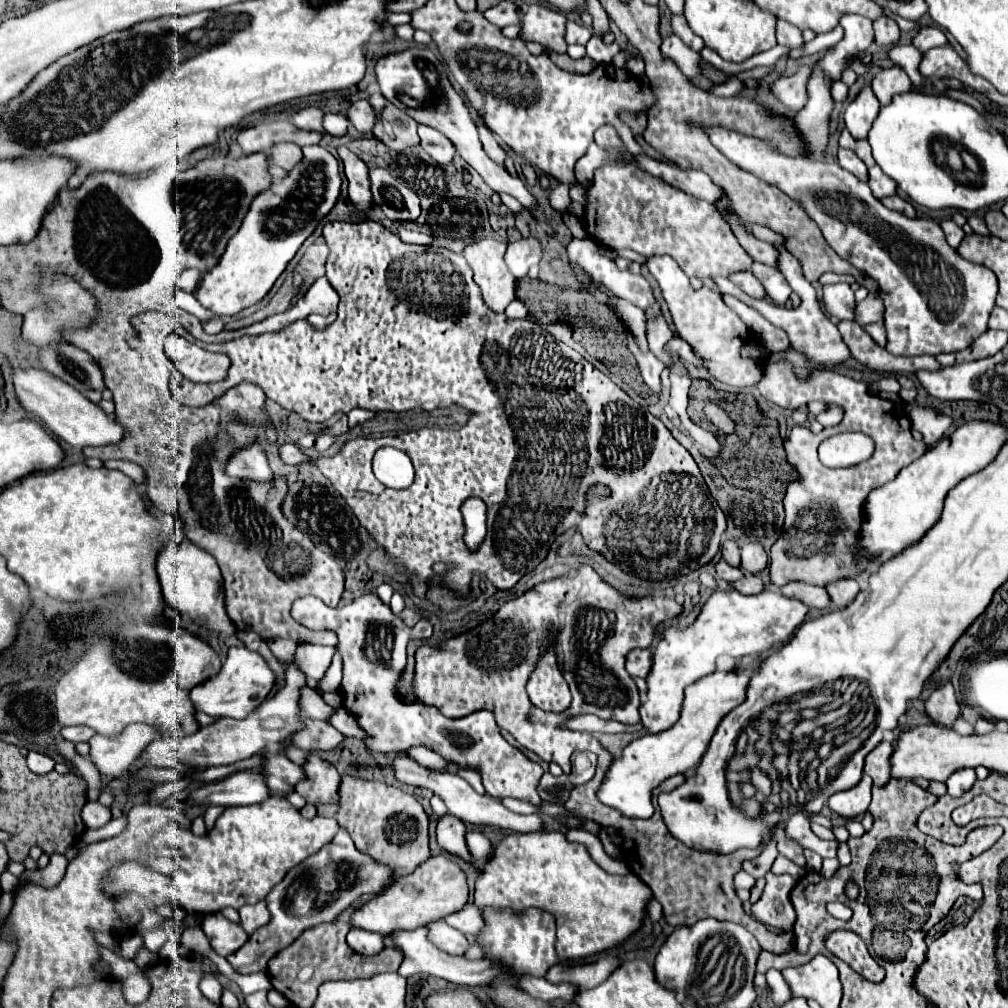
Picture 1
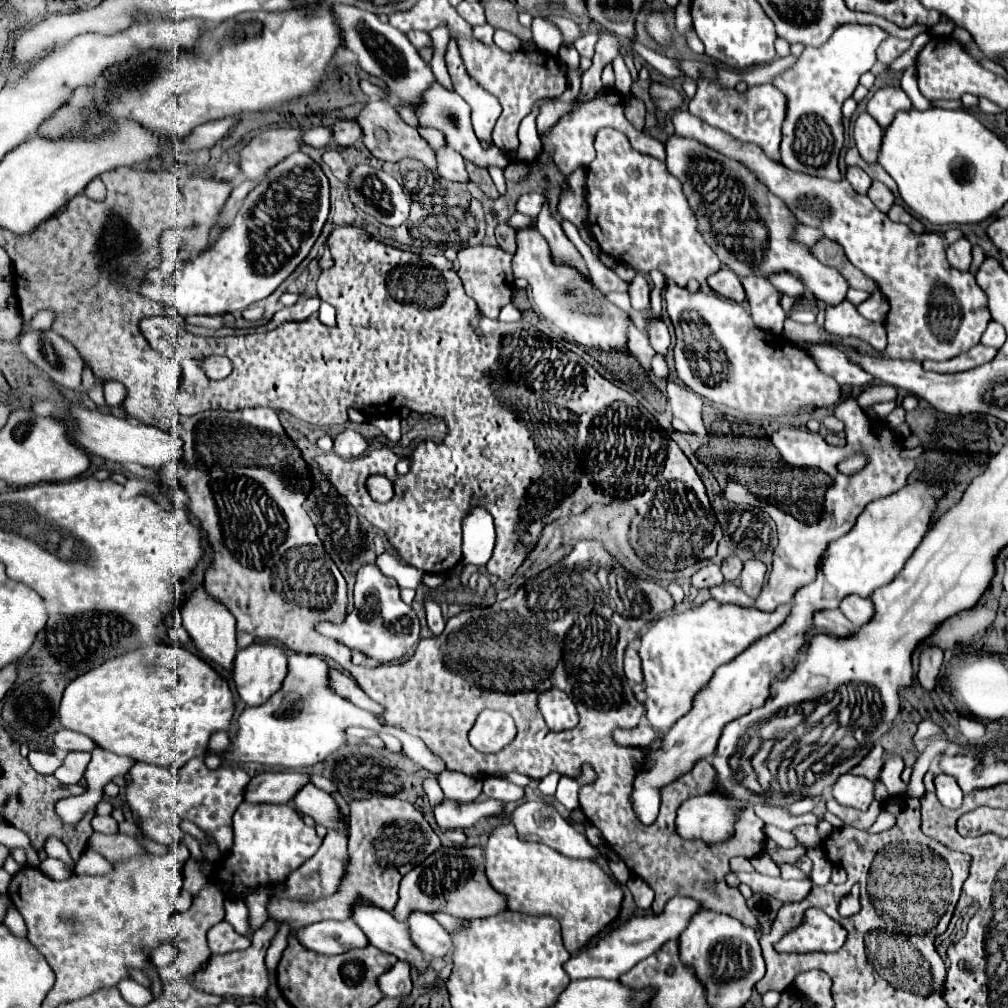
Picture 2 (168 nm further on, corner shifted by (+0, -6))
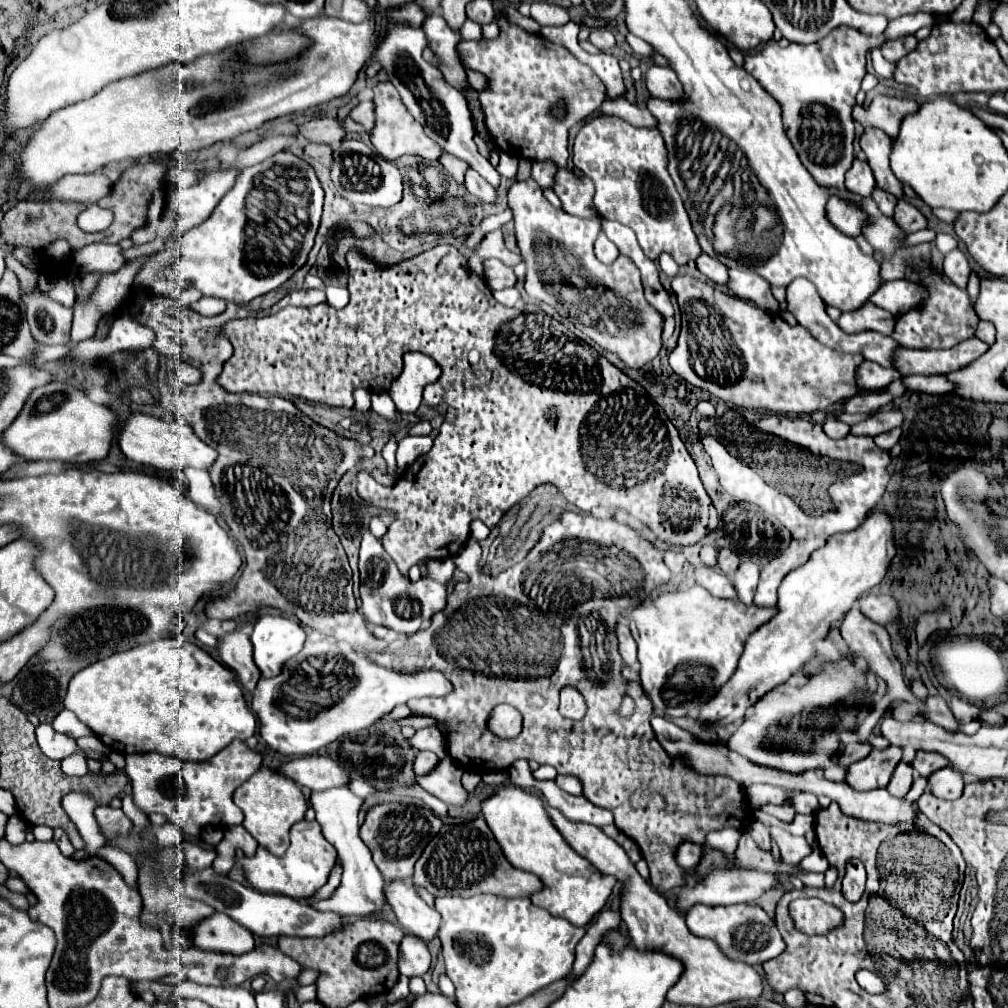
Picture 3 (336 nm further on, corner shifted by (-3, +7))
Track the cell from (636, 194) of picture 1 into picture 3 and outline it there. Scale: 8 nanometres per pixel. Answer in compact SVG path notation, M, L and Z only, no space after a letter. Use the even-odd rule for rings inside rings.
M593 117L575 137L573 163L595 183L597 213L631 227L649 259L655 261L661 253L669 253L683 267L703 253L667 171L667 149L657 129L637 129L619 117Z

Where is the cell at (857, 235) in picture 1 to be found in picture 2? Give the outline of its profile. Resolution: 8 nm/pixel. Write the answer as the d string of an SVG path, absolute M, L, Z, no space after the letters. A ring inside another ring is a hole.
M674 110L672 124L678 136L694 138L746 164L746 168L750 168L772 194L790 206L800 224L820 228L830 240L838 242L846 250L848 260L856 268L874 278L880 292L890 300L890 314L884 322L888 332L888 346L884 350L886 356L918 362L942 362L980 342L980 336L990 322L986 294L980 290L970 272L950 268L944 238L928 232L918 236L906 224L896 224L886 214L878 212L868 196L860 196L852 190L846 178L842 182L832 182L774 164L756 144L740 144L726 132L692 116L688 110Z

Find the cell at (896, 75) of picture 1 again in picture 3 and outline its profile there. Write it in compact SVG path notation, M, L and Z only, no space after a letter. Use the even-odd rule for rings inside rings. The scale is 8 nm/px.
M877 95L867 110L863 106L856 104L853 107L852 116L864 129L867 127L877 127L883 129L889 137L897 135L897 127L901 125L901 119L907 113L917 111L917 103L911 99L897 99L897 97L887 97L887 95Z

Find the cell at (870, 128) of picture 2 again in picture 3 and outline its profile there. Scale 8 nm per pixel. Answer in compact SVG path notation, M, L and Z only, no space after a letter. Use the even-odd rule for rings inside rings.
M867 127L859 139L859 145L867 155L867 161L869 161L869 167L873 169L877 185L883 191L893 193L895 197L903 197L903 189L901 189L903 185L889 167L889 143L891 143L891 137L885 131L873 129L873 127Z

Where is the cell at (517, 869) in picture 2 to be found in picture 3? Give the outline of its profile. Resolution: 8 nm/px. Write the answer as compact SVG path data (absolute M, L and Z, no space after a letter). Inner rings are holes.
M511 785L499 787L495 795L483 801L481 807L483 817L493 831L505 859L513 867L529 871L541 879L543 889L531 895L531 901L537 907L545 907L549 913L567 919L575 927L587 925L593 915L605 907L613 887L617 885L617 879L601 875L597 867L593 867L587 859L581 859L581 855L577 855L565 843L565 839L555 831L541 799L535 793Z

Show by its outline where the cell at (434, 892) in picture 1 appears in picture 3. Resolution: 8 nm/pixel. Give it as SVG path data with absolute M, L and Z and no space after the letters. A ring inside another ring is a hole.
M479 817L469 823L441 827L415 863L413 887L425 887L435 897L473 897L485 893L497 897L529 897L533 891L541 889L541 881L535 875L517 871L505 863L493 833L489 831L485 819Z

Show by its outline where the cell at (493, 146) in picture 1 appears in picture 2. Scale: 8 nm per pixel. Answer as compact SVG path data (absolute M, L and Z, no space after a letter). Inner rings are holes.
M450 38L444 60L446 60L446 68L450 72L454 90L472 108L472 126L474 126L476 136L482 140L490 140L492 128L494 128L494 124L502 112L502 106L498 104L496 96L492 96L474 78L468 76L464 64L462 64L462 56L458 52L458 44L454 44L454 38Z

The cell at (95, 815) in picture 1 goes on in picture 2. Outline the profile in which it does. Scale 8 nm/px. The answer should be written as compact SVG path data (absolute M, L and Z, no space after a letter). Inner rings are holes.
M94 816L92 818L92 828L94 832L102 832L102 834L118 834L118 822L112 816Z

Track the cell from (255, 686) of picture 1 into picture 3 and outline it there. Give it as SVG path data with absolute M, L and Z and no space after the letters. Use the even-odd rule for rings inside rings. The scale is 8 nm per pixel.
M261 615L251 633L253 659L263 679L281 673L281 667L295 657L305 643L301 625L285 615Z

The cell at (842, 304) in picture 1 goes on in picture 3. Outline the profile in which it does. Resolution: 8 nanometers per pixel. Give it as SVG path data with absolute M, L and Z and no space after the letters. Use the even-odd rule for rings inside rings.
M863 303L863 307L855 309L855 311L843 311L837 325L845 331L845 333L859 333L859 331L879 331L883 335L891 335L893 327L895 327L895 317L873 305L873 303Z

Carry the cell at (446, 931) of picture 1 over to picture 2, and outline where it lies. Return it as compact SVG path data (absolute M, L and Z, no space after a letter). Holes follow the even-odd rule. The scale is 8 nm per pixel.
M412 912L408 918L408 928L414 946L424 956L438 958L452 950L452 936L430 914Z

